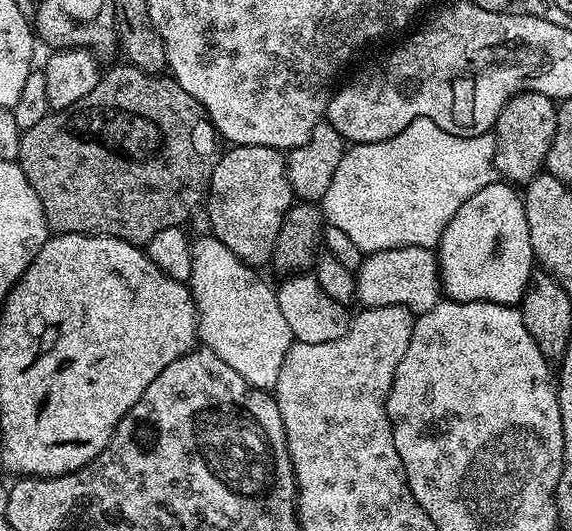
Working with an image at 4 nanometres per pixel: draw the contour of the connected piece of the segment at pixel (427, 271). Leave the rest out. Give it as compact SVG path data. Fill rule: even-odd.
M402 246L381 252L369 252L365 255L356 273L356 298L363 307L377 308L378 306L402 306L414 314L434 310L434 306L442 299L440 282L440 261L437 253L431 248L422 246Z

